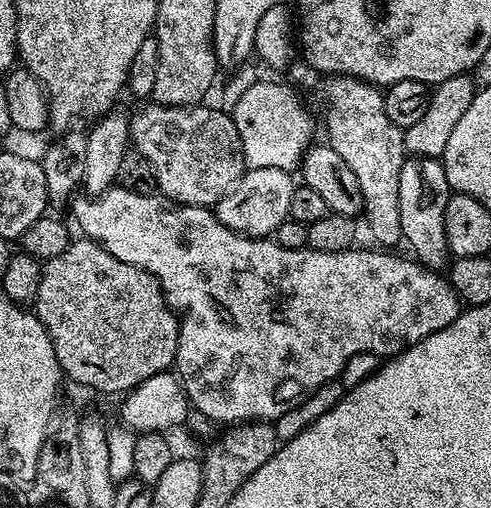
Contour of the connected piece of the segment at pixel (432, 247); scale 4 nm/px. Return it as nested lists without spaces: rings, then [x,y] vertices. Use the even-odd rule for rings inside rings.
[[[413,157],[404,162],[402,175],[399,176],[399,222],[402,225],[403,240],[409,243],[414,251],[413,256],[428,269],[441,270],[450,259],[445,237],[445,211],[452,190],[446,179],[443,162],[435,158]]]

